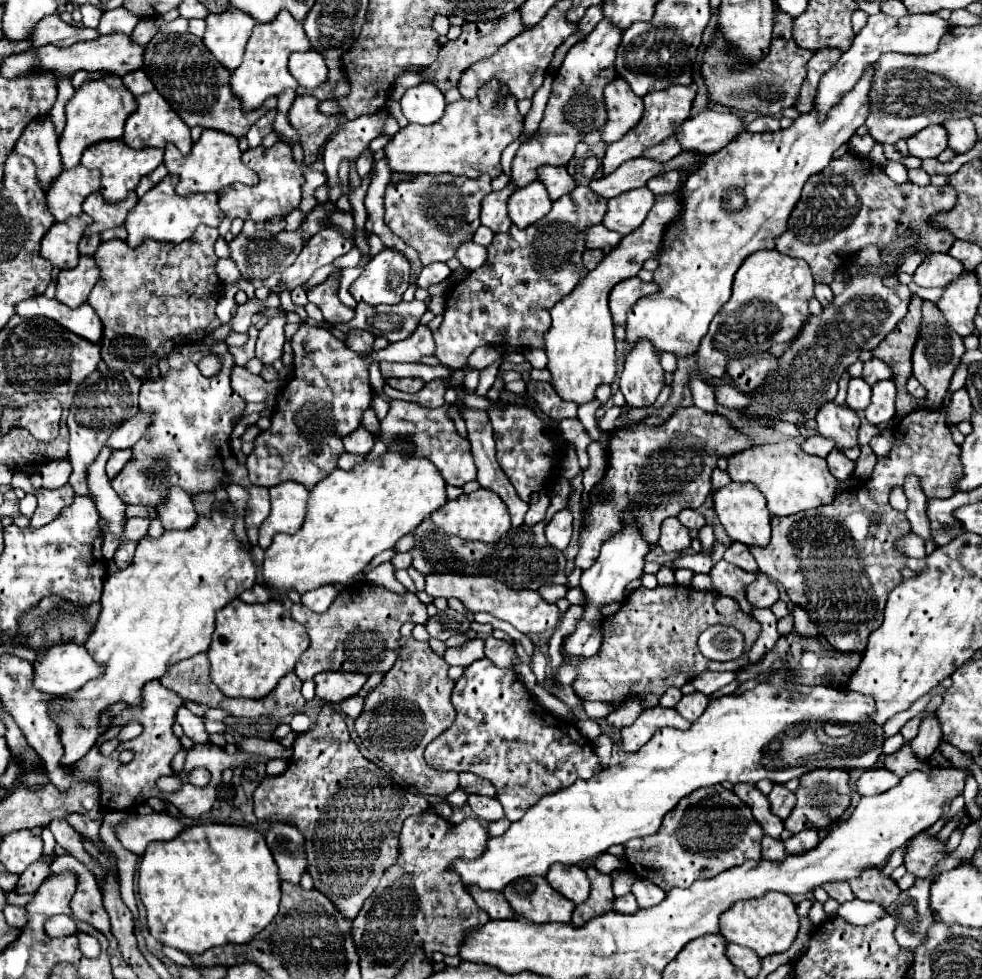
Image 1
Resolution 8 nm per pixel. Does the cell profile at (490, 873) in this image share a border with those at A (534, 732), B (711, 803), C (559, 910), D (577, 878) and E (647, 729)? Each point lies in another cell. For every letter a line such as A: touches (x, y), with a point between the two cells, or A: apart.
A: touches (557, 791)
B: touches (669, 812)
C: touches (521, 877)
D: touches (563, 864)
E: touches (656, 731)

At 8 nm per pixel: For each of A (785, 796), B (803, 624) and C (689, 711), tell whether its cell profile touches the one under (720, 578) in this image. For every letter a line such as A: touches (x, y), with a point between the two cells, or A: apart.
A: apart
B: apart
C: apart

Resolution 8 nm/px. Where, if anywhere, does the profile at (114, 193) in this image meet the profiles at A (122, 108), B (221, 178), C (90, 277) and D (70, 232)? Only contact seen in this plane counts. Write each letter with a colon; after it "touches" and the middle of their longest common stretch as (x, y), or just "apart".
A: touches (97, 143)
B: touches (163, 156)
C: apart
D: apart

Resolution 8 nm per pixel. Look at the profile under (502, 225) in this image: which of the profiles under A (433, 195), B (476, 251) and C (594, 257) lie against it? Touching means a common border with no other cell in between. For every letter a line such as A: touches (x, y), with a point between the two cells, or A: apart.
A: touches (481, 207)
B: apart
C: apart

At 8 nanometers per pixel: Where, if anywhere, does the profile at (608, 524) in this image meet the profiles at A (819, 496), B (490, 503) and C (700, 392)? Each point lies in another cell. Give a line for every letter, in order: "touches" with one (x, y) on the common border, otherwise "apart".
A: touches (739, 450)
B: apart
C: touches (704, 409)

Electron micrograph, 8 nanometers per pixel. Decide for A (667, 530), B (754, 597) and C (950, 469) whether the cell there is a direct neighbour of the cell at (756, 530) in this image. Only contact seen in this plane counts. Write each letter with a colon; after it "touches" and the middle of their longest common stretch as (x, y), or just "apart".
A: apart
B: apart
C: touches (770, 536)

